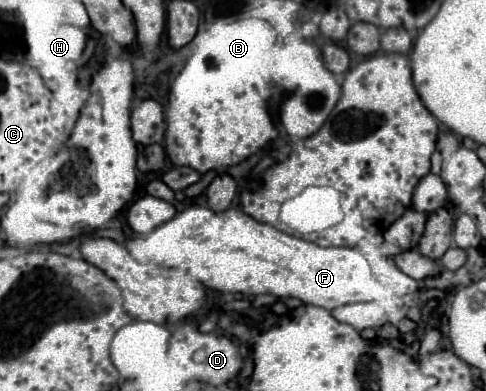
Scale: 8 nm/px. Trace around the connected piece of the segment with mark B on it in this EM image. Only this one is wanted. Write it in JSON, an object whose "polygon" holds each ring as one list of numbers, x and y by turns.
{"polygon":[[242,17,238,21,232,21,230,25,214,27,214,35,210,33,204,41,200,41,194,47,194,51,192,51,190,59,186,61,184,69,180,71,180,75,172,83,168,109,166,109,164,147,166,147,166,153,168,153,168,157,174,165,192,167,198,173,206,173,206,171,212,171,212,169,218,169,218,167,232,167,232,165,238,165,240,161,244,161,246,157,250,157,252,153,256,153,264,143,268,143,270,139,274,139,278,135,278,131,272,123,272,117,268,113,268,105,270,105,270,97,268,97,268,51,274,47,274,43,276,43,276,33,274,33,274,27,268,21,262,21,262,19,256,19,256,17]]}

